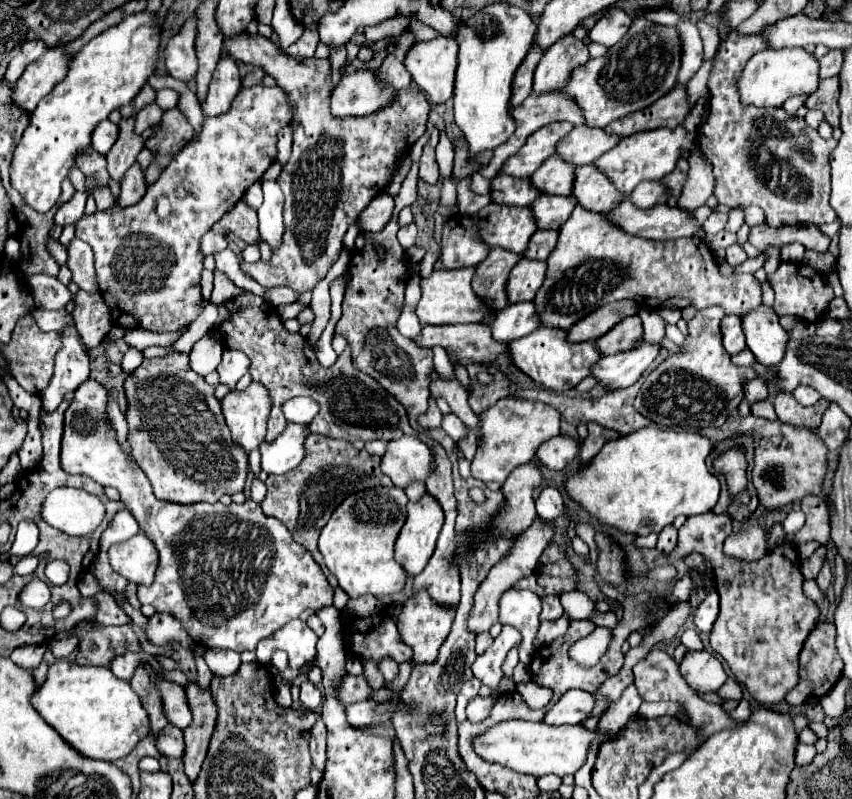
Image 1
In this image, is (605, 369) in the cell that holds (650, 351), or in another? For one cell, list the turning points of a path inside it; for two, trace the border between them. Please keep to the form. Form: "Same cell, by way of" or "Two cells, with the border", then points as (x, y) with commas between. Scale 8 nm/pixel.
Same cell, by way of (627, 364)

